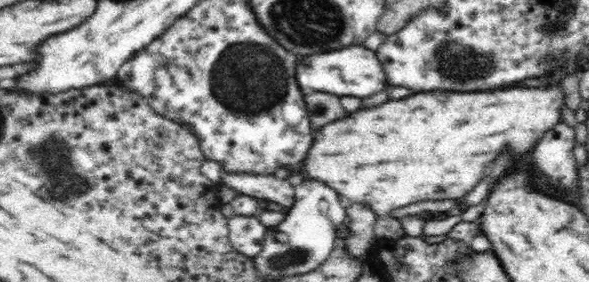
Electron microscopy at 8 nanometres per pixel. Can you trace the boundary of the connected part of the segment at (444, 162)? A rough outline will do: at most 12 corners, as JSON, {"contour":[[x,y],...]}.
{"contour":[[554,86],[419,92],[329,122],[297,176],[395,208],[459,198],[559,122]]}

